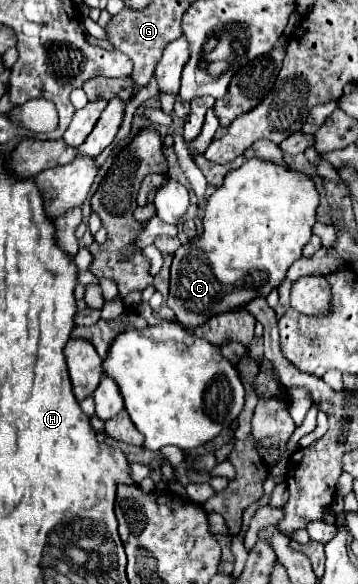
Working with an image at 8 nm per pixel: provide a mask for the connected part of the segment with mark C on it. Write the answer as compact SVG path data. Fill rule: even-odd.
M250 159L242 167L230 171L224 177L224 183L206 201L202 239L198 239L198 243L190 241L188 245L182 245L174 255L170 269L170 297L166 305L176 313L176 319L188 329L194 329L206 323L206 319L222 311L242 307L250 299L268 295L278 287L284 281L288 267L302 257L302 247L312 237L318 205L320 195L312 177L292 167Z

